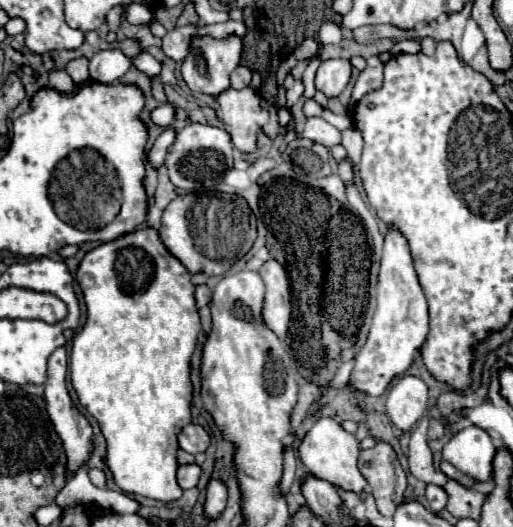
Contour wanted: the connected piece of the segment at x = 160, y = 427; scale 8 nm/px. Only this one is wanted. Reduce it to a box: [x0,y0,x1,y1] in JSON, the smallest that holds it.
[71,227,201,501]

